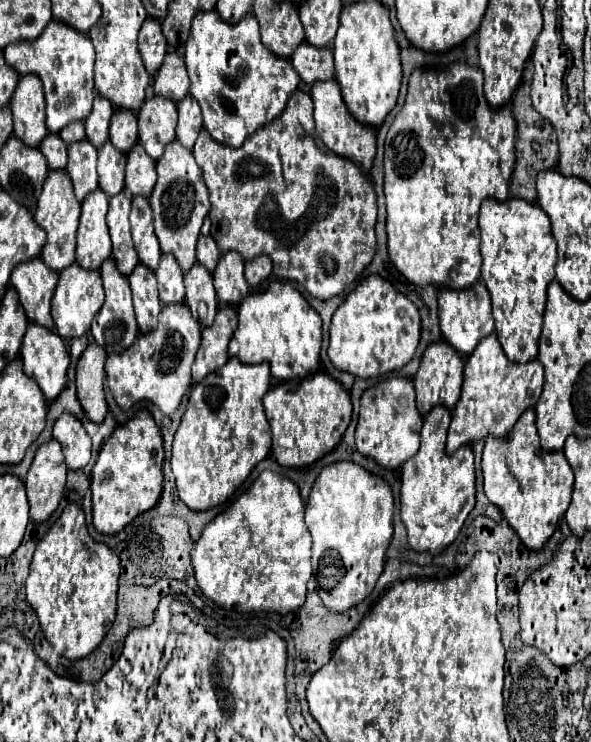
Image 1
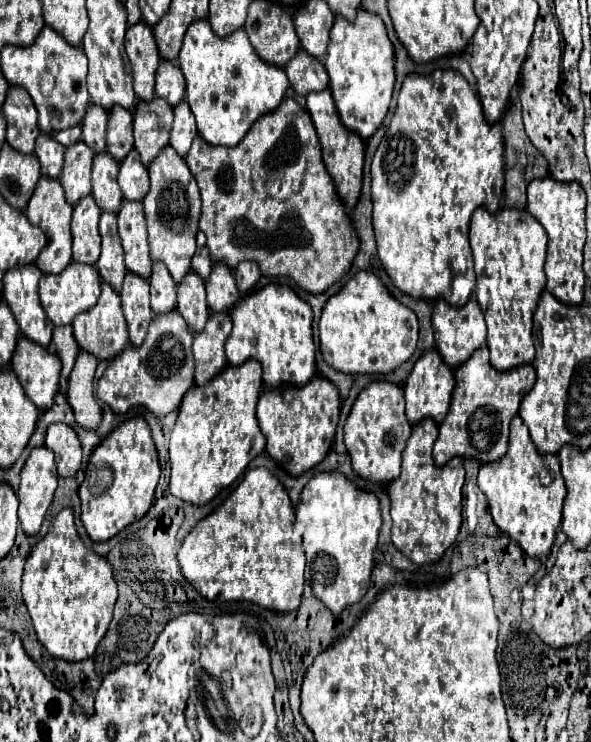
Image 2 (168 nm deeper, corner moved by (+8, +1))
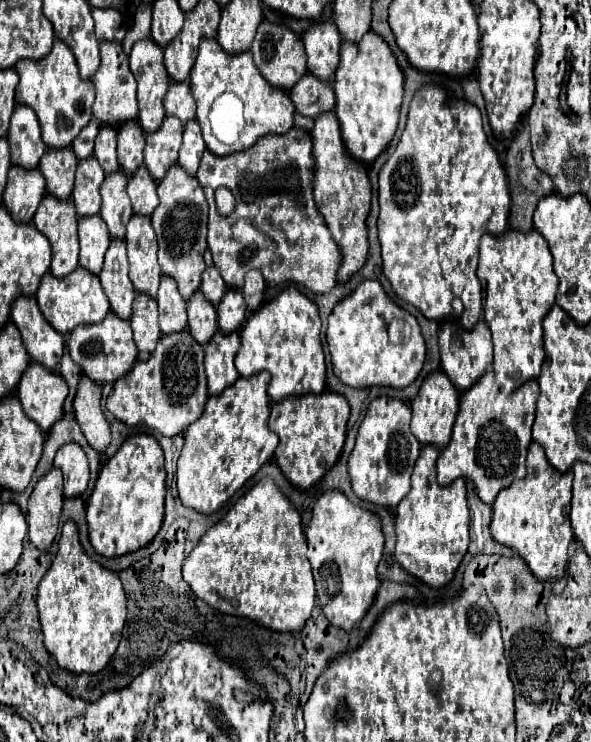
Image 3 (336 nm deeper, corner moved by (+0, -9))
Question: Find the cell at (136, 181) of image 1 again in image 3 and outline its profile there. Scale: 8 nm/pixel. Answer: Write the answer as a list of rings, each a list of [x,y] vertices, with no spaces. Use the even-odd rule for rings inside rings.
[[[140,166],[128,180],[128,196],[132,200],[134,212],[142,216],[150,216],[158,206],[156,196],[156,180],[150,176],[146,166]]]

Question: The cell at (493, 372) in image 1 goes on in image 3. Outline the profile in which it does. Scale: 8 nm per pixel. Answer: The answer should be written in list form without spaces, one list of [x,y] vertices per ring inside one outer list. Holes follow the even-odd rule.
[[[492,370],[484,372],[460,396],[460,412],[454,422],[452,440],[438,458],[438,482],[446,486],[456,478],[468,478],[474,482],[478,496],[490,504],[502,488],[522,478],[526,474],[526,452],[532,442],[530,434],[538,396],[538,380],[528,380],[512,394],[502,396]]]

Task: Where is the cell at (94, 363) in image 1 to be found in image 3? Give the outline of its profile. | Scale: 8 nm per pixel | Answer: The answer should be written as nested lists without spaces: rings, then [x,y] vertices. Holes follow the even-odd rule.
[[[82,376],[78,384],[78,394],[74,398],[74,416],[88,444],[94,450],[104,452],[106,446],[110,444],[110,426],[102,414],[100,398],[102,398],[102,386],[92,382],[92,378]]]

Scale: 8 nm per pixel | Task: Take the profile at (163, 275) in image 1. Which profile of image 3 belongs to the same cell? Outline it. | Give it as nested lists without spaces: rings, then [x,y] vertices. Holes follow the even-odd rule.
[[[162,276],[156,302],[158,302],[158,310],[160,310],[162,334],[186,330],[186,302],[180,296],[174,278]]]

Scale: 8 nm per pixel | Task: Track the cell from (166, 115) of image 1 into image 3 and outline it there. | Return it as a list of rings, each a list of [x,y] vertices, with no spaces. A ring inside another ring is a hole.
[[[166,116],[160,130],[146,134],[144,166],[156,180],[162,180],[172,164],[178,160],[184,124],[178,118]]]

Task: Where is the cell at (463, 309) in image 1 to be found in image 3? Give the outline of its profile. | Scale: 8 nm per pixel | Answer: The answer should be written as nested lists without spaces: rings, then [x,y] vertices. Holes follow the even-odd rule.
[[[482,318],[470,330],[464,330],[462,326],[456,326],[452,322],[442,324],[438,344],[440,344],[440,354],[442,354],[442,370],[458,390],[468,390],[492,366],[492,352],[494,352],[492,336],[490,336],[488,324]]]

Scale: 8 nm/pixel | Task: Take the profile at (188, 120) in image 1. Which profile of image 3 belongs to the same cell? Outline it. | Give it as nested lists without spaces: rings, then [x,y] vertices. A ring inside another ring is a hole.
[[[196,120],[186,122],[184,126],[184,138],[182,138],[182,148],[180,148],[180,158],[178,164],[190,174],[196,176],[202,152],[206,150],[206,144],[202,140],[202,132],[200,132],[200,124]]]

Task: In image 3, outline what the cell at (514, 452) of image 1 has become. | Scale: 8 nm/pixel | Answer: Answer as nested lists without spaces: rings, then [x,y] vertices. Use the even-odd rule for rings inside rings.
[[[532,442],[526,458],[526,476],[500,490],[494,500],[494,514],[490,534],[496,542],[516,550],[540,580],[556,580],[564,576],[568,562],[568,546],[574,538],[570,528],[570,500],[572,500],[572,472],[560,474],[550,466],[540,444]]]

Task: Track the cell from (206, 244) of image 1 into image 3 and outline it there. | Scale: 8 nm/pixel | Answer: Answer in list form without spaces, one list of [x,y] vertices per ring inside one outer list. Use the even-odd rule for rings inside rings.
[[[208,266],[208,268],[204,270],[200,290],[206,294],[206,298],[208,298],[212,304],[218,304],[218,302],[222,300],[224,292],[228,290],[228,286],[226,286],[226,282],[222,280],[222,276],[220,276],[220,272],[218,272],[216,266]]]

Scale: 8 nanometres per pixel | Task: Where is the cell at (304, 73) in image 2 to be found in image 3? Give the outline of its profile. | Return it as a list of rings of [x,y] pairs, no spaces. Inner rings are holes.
[[[304,74],[300,82],[290,90],[290,98],[296,110],[304,116],[316,118],[320,112],[328,112],[334,108],[334,90],[326,80],[318,80],[314,74]]]

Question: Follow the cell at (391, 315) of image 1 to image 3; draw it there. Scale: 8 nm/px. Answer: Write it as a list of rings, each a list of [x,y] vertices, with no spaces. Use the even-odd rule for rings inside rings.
[[[378,280],[362,282],[350,296],[342,298],[330,314],[330,324],[326,332],[328,350],[332,356],[334,374],[352,388],[368,386],[392,386],[406,388],[414,382],[422,370],[426,358],[426,344],[420,334],[420,326],[412,314],[396,306]],[[392,320],[404,320],[410,326],[410,340],[404,344],[392,344],[388,338],[388,326]]]

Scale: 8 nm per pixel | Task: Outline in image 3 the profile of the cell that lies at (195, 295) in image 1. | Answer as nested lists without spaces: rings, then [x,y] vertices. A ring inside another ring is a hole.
[[[200,290],[188,300],[188,330],[202,346],[218,330],[216,308],[212,302],[206,300],[206,296]]]

